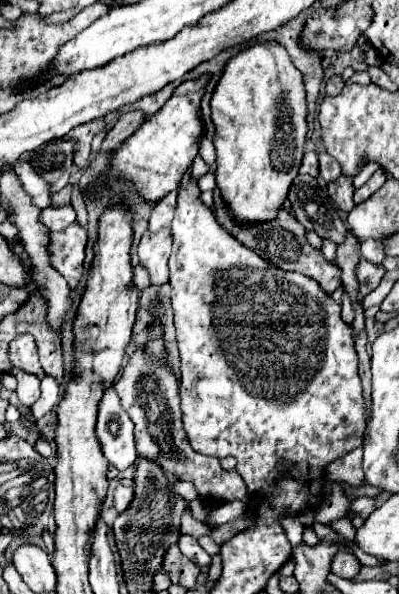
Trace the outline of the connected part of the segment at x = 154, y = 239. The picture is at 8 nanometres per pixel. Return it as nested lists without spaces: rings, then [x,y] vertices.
[[[145,231],[137,247],[137,255],[141,267],[145,267],[151,277],[151,285],[163,285],[169,281],[169,267],[167,267],[169,253],[171,253],[171,231],[155,235]]]

